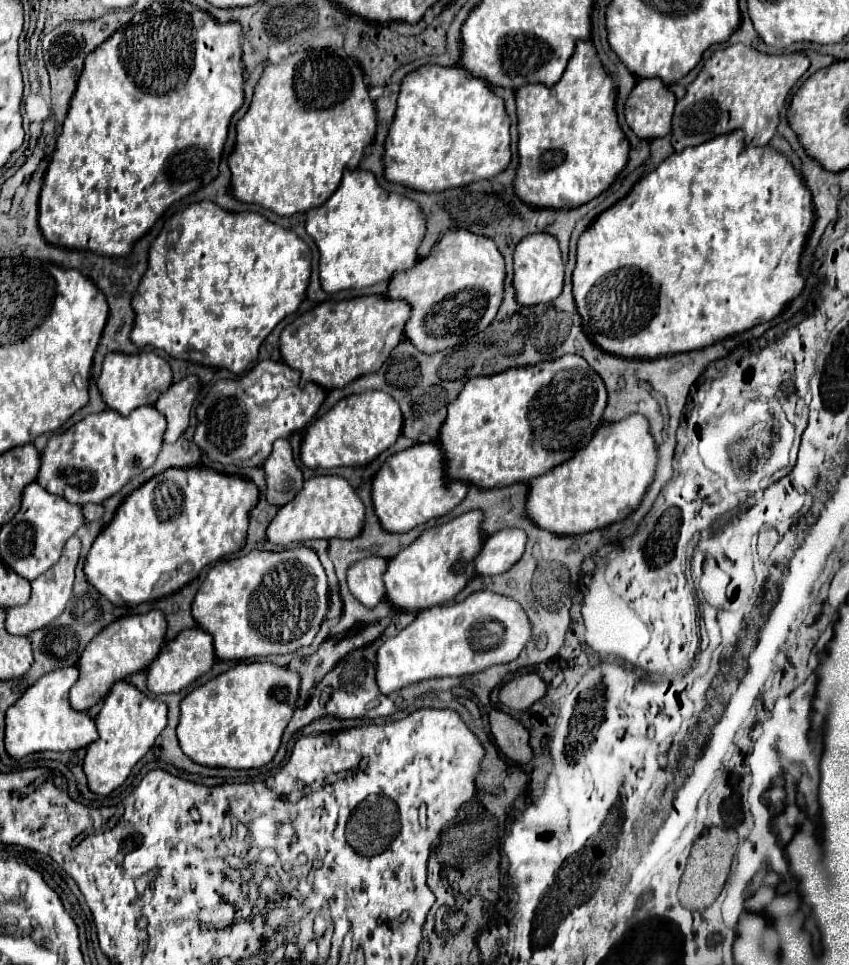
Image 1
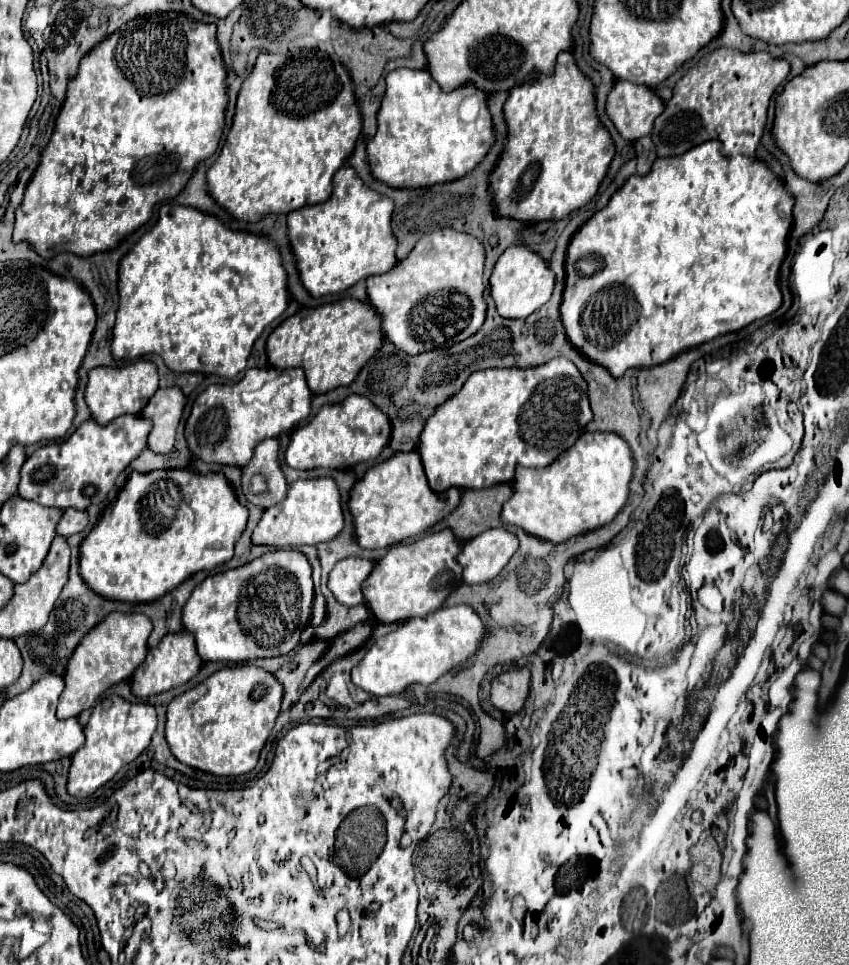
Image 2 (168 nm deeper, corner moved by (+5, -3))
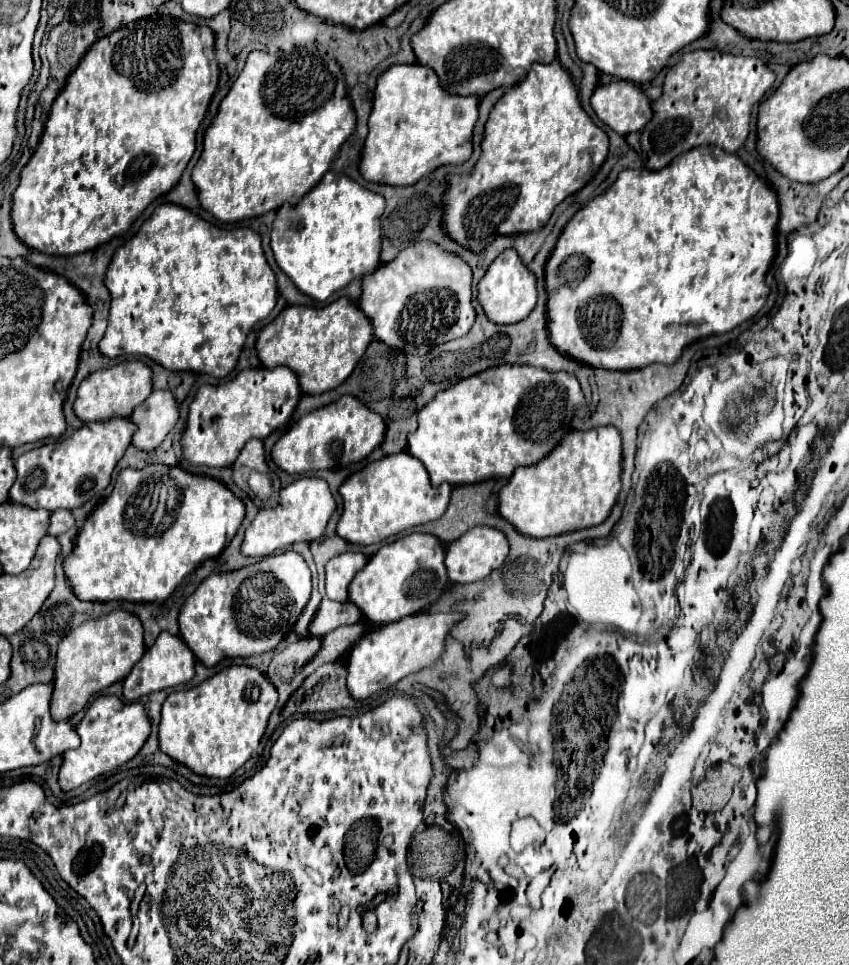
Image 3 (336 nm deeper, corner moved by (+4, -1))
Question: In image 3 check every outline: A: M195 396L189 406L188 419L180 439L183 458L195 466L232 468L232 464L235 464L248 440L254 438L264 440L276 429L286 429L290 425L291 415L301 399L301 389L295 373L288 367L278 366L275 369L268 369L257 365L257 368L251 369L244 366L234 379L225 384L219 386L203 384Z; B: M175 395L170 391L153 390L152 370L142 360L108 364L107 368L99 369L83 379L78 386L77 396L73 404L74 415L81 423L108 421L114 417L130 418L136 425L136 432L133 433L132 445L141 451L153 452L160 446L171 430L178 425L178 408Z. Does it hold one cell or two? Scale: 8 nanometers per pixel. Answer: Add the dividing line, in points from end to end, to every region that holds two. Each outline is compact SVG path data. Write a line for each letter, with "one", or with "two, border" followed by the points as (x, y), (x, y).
A: one
B: two, border (153, 390), (141, 403), (129, 417)

